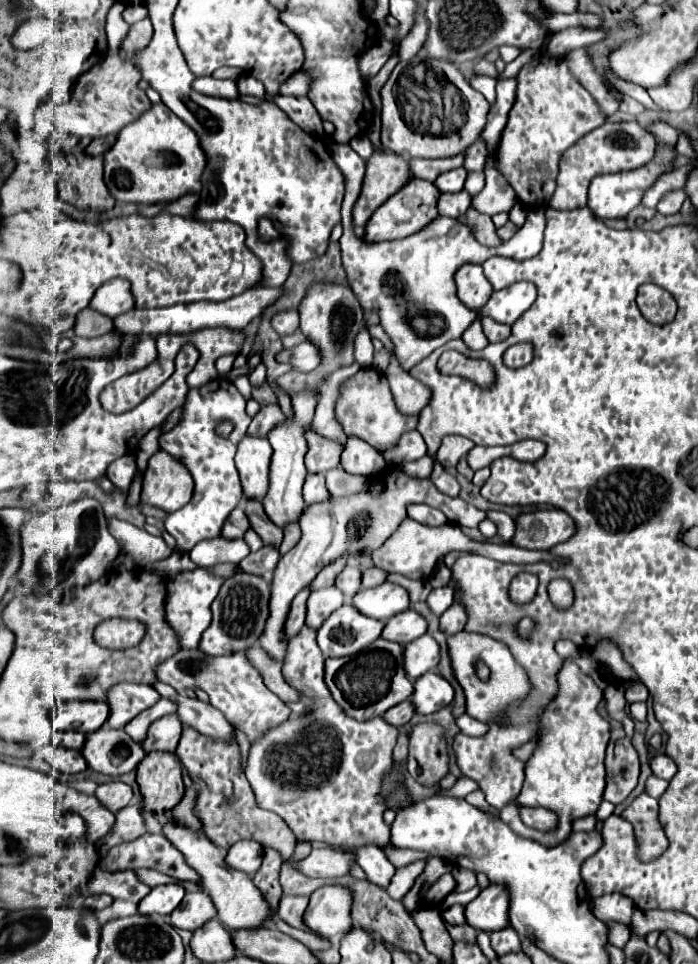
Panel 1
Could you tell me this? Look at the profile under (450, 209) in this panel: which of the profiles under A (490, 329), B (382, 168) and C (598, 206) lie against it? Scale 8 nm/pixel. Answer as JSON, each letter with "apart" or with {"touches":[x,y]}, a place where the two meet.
{"A":"apart","B":"apart","C":"apart"}

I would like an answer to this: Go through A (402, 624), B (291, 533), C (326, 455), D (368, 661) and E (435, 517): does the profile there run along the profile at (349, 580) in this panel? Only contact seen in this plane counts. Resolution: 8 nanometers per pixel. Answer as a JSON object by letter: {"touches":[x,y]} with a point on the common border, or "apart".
{"A":"apart","B":"apart","C":"apart","D":"apart","E":"apart"}

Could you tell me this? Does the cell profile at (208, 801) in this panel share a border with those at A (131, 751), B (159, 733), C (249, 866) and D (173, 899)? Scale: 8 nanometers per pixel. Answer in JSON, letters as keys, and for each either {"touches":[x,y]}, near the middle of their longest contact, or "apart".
{"A":"apart","B":{"touches":[178,740]},"C":{"touches":[245,839]},"D":"apart"}

